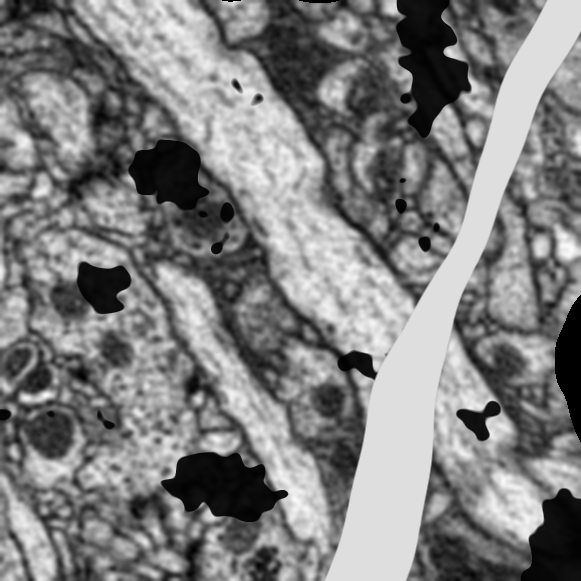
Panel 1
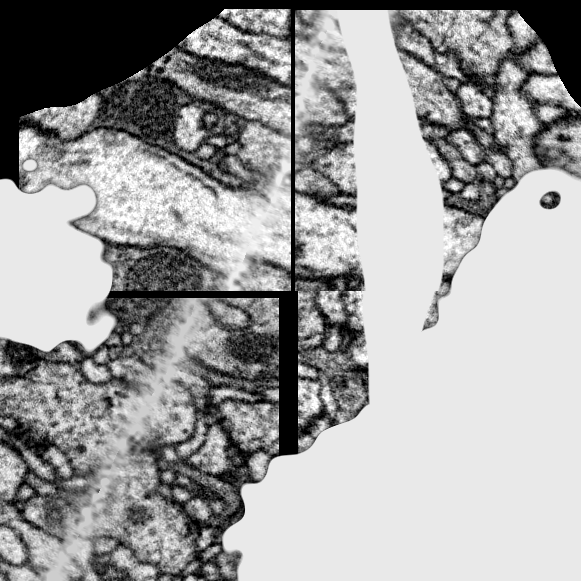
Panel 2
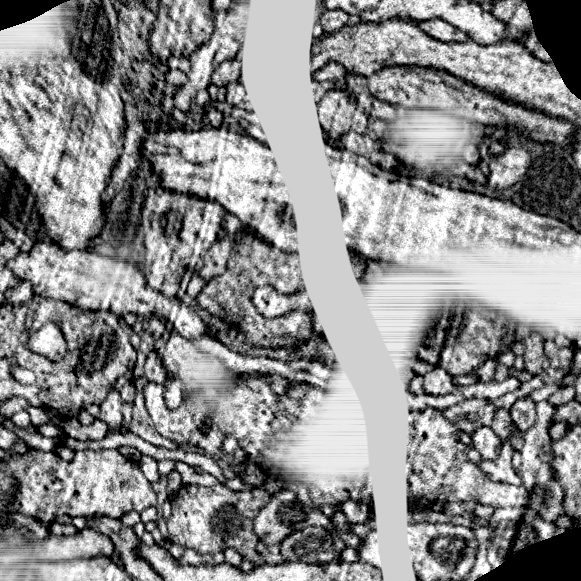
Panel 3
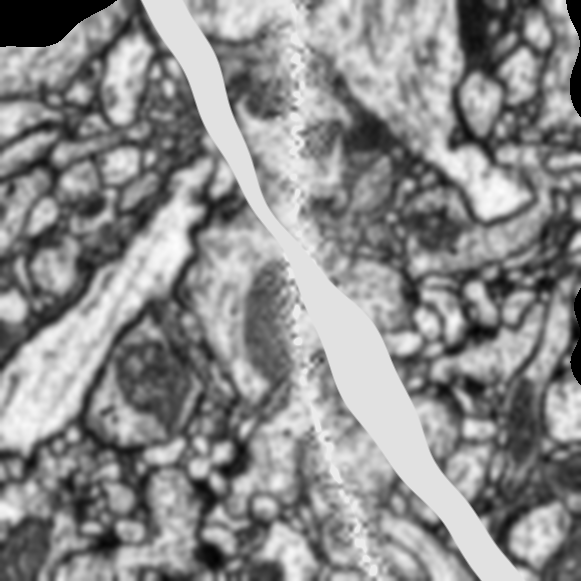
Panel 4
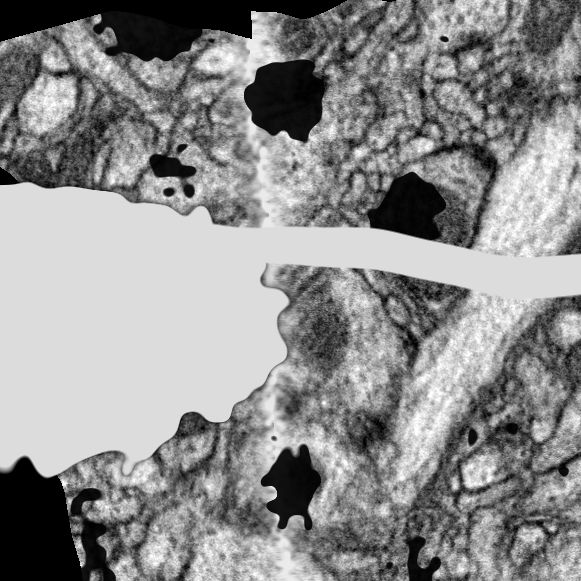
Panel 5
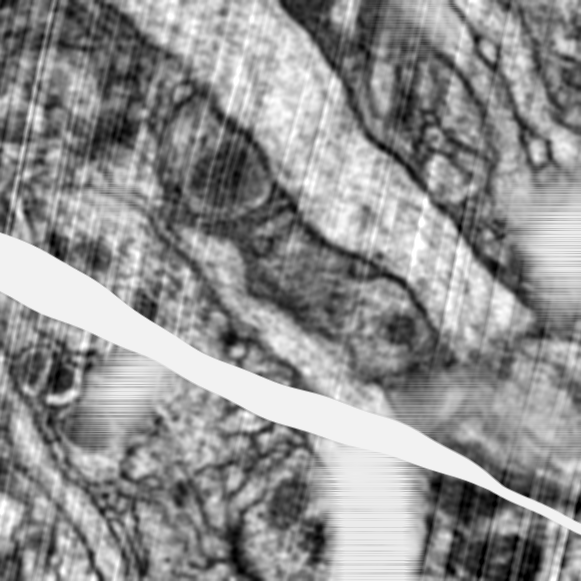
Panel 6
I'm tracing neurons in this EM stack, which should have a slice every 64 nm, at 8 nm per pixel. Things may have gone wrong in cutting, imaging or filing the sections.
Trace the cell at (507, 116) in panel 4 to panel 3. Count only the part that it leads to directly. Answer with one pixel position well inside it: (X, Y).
(19, 293)

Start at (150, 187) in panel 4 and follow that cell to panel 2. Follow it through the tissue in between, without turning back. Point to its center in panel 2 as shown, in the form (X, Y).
(309, 181)

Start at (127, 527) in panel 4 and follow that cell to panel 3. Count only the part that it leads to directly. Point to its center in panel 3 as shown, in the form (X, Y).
(546, 497)

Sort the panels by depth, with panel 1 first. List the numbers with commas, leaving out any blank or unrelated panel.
1, 6, 3, 2, 5, 4

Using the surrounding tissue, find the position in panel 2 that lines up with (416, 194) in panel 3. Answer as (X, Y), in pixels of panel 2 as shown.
(243, 205)

